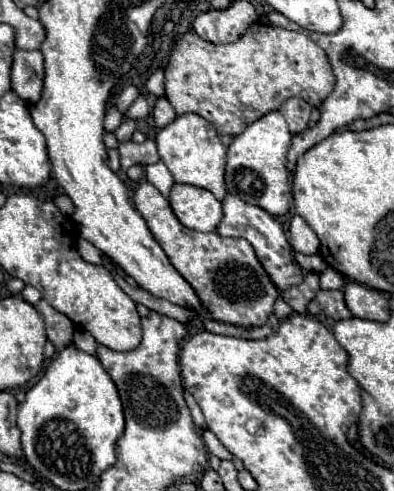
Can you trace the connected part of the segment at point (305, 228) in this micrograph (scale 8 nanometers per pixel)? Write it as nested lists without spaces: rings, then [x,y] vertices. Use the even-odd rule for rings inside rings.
[[[295,215],[291,219],[289,233],[291,233],[291,247],[295,251],[305,253],[305,255],[315,255],[319,251],[317,235],[311,231],[311,227],[299,215]]]

